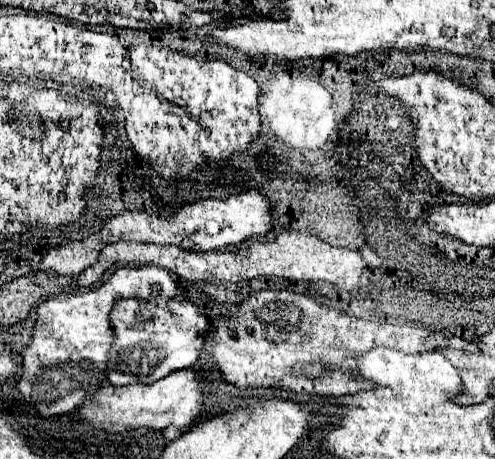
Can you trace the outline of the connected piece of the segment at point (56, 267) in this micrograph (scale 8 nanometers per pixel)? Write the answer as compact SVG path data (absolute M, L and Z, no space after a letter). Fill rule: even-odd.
M94 235L84 241L70 241L64 245L50 247L44 259L40 261L40 269L56 275L80 275L86 267L98 261L98 251L102 247L104 245L100 245Z

